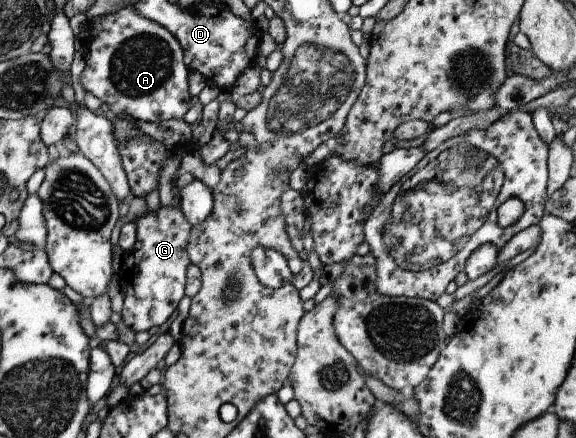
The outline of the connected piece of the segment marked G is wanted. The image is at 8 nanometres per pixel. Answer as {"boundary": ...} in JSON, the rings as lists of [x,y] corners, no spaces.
{"boundary":[[[175,204],[170,206],[158,206],[155,212],[146,208],[146,214],[132,222],[136,228],[136,240],[130,250],[122,252],[121,266],[116,272],[118,276],[118,288],[122,290],[123,303],[121,308],[121,320],[124,326],[136,332],[146,332],[151,327],[163,328],[174,317],[176,306],[183,296],[185,287],[185,272],[190,264],[186,254],[186,243],[191,225],[184,214]]]}

